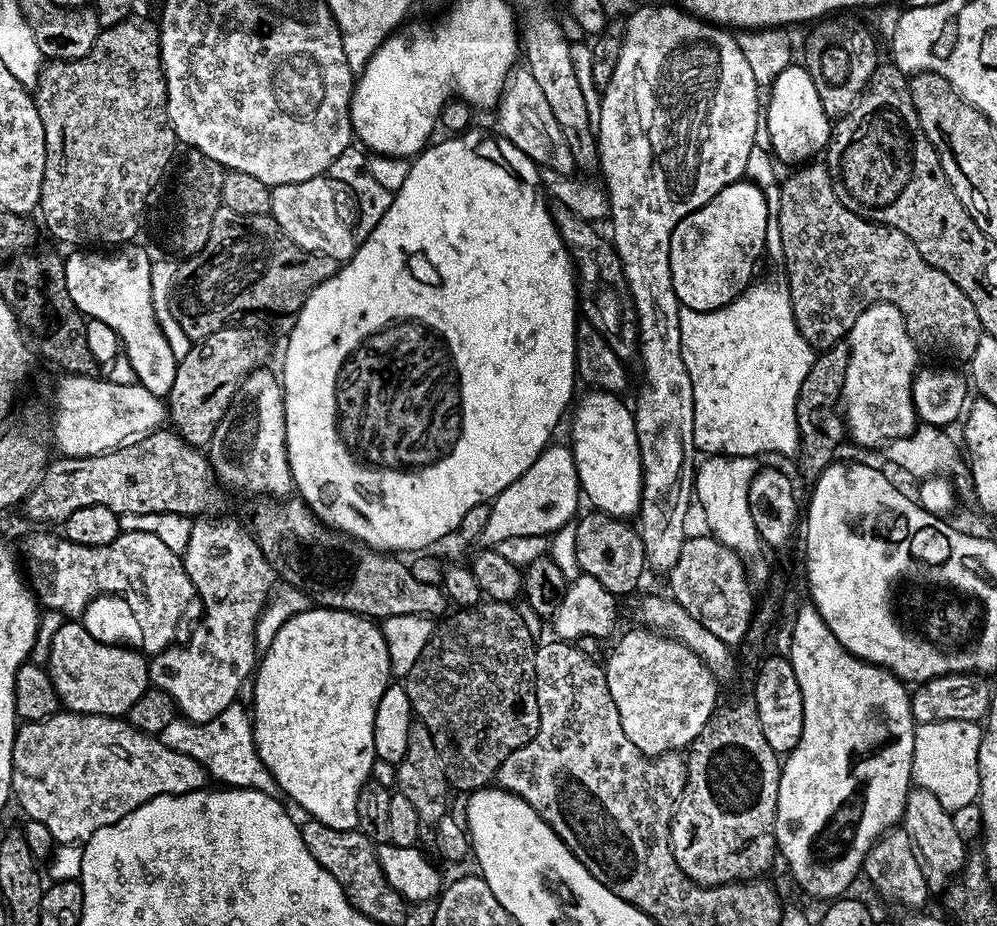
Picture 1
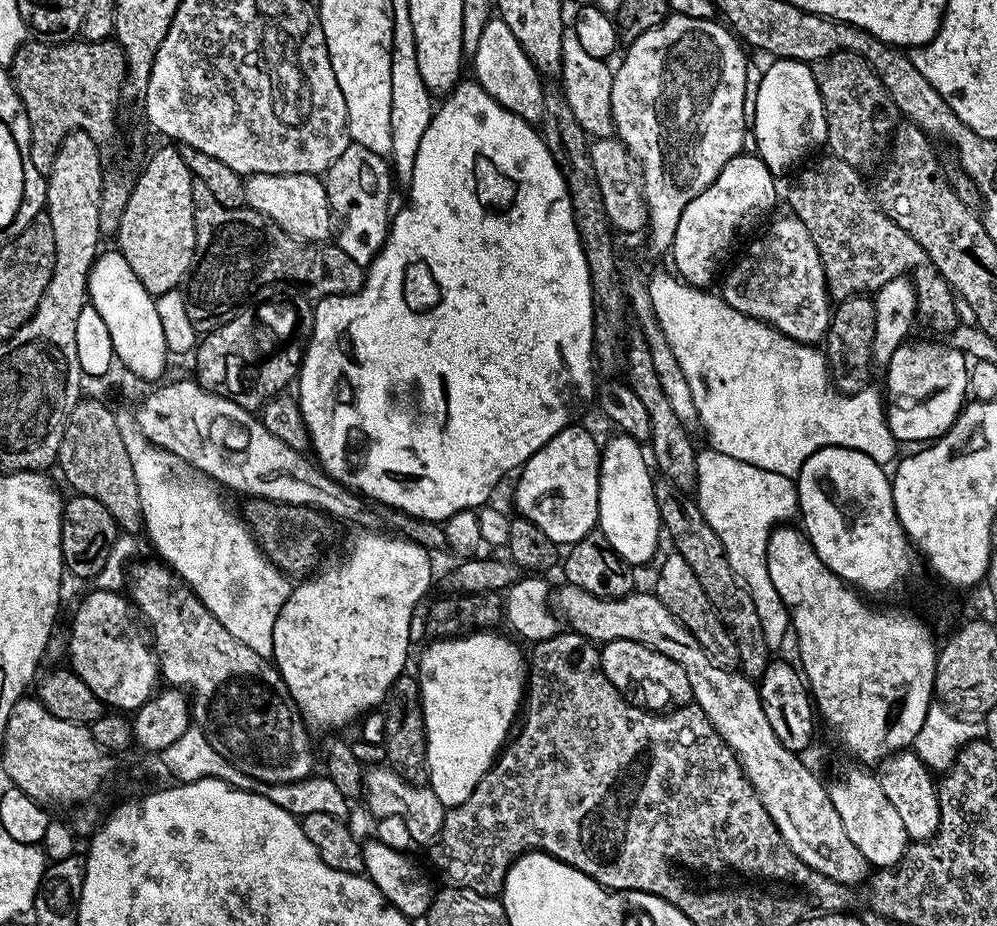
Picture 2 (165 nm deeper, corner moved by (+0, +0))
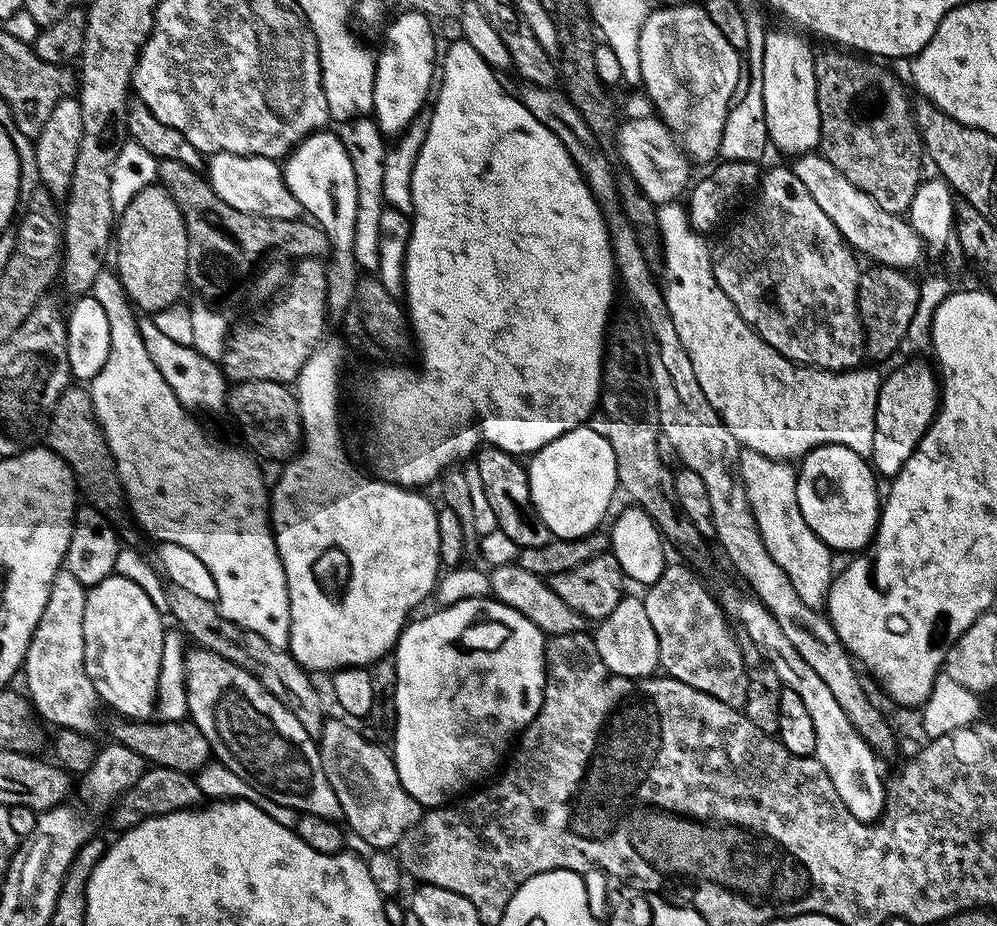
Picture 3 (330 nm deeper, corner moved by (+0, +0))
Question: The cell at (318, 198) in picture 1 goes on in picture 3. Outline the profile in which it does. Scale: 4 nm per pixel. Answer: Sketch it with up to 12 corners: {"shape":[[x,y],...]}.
{"shape":[[217,152],[207,161],[214,194],[234,210],[301,219],[281,165]]}

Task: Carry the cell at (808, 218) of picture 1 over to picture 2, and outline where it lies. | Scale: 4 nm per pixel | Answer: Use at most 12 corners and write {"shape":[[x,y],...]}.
{"shape":[[801,167],[791,215],[818,246],[829,297],[874,294],[916,268],[919,315],[958,300],[925,245],[881,210],[861,169]]}

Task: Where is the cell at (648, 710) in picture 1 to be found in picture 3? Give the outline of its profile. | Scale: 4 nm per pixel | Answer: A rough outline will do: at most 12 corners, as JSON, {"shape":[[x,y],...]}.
{"shape":[[625,594],[594,639],[611,675],[657,675],[658,634]]}

